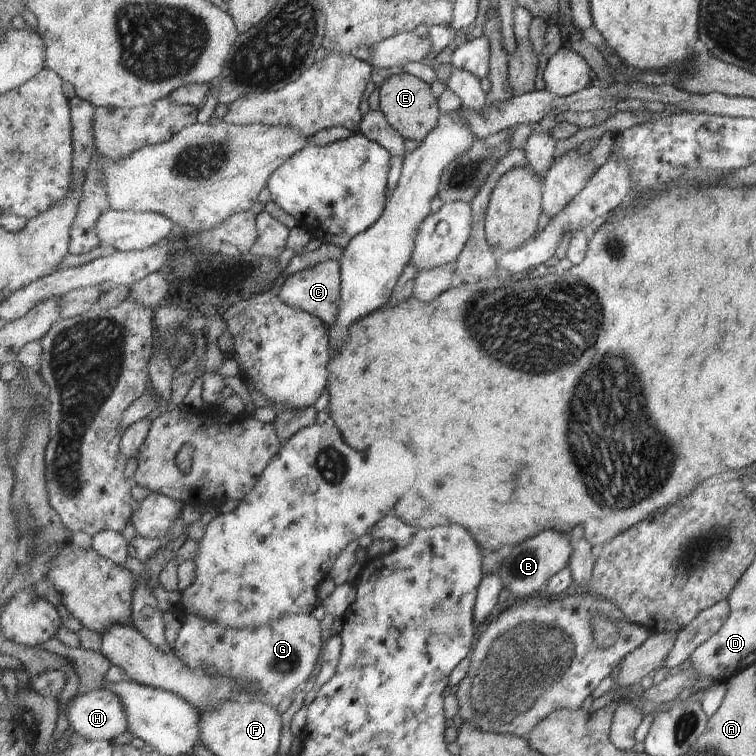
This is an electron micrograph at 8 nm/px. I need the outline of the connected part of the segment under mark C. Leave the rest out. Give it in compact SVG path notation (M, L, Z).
M337 260L318 262L312 268L285 276L280 283L279 296L288 306L317 316L329 327L337 322L337 310L341 305L341 264Z

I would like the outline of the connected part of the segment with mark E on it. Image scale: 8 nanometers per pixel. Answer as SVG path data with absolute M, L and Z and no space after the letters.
M402 72L388 78L380 88L379 104L380 112L403 139L422 143L440 123L441 110L431 85L411 74Z

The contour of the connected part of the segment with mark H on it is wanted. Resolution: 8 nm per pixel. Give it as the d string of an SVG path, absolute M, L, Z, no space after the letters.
M102 688L76 694L68 706L68 722L76 733L97 741L110 742L128 730L121 696Z

